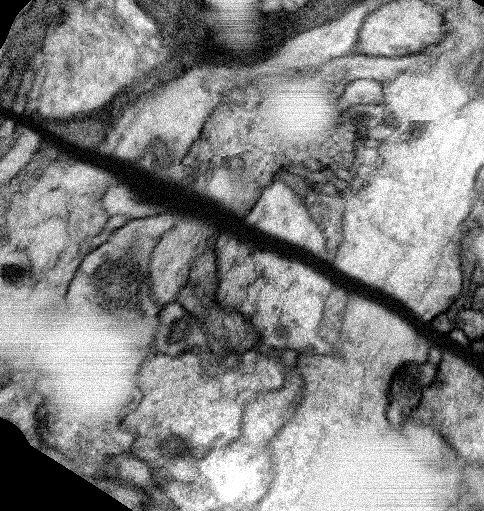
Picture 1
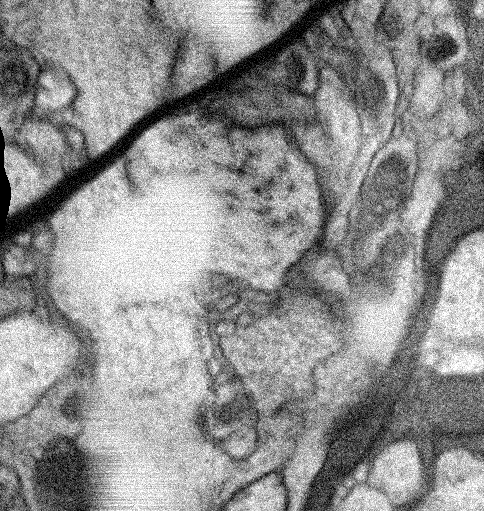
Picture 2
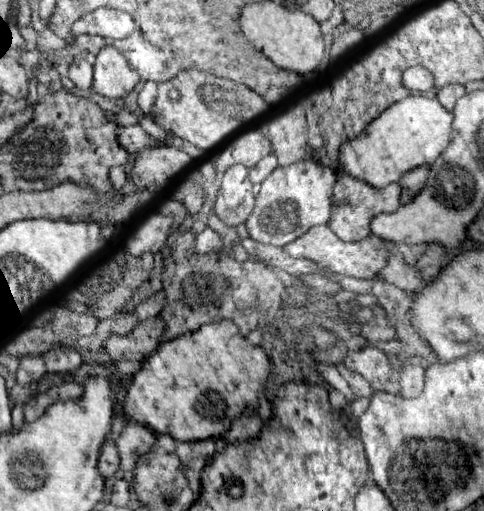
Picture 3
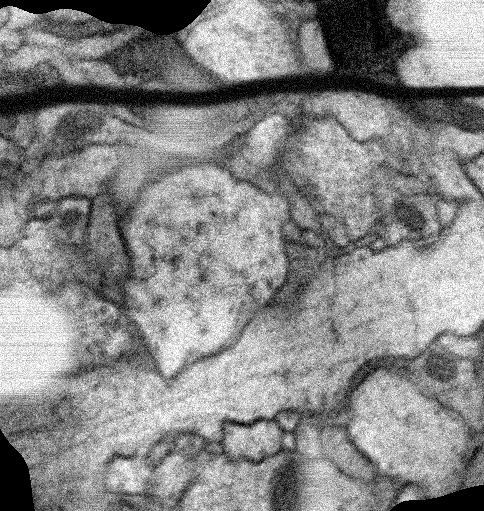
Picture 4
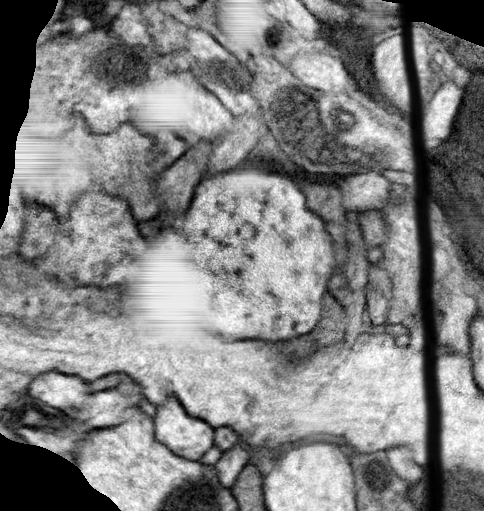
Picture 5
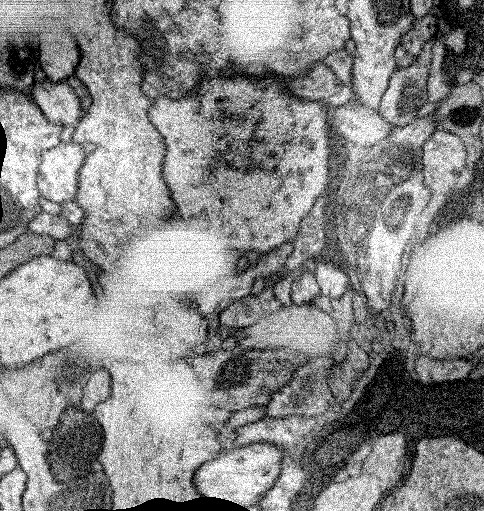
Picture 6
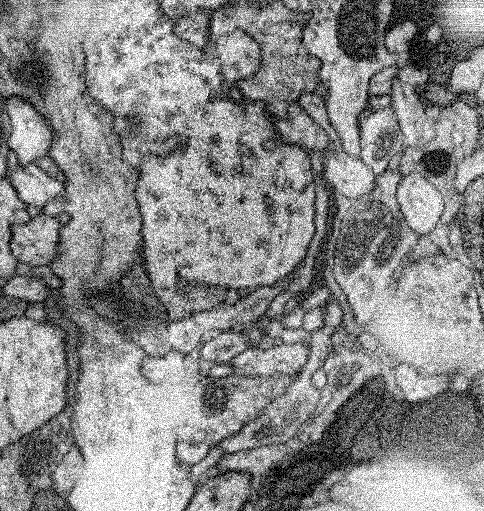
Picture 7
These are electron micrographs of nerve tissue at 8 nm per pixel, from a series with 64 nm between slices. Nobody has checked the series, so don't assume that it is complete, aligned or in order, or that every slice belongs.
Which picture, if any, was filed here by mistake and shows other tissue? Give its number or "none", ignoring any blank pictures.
3

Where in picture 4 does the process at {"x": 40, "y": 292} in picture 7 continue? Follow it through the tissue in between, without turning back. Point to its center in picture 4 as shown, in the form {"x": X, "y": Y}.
{"x": 309, "y": 442}

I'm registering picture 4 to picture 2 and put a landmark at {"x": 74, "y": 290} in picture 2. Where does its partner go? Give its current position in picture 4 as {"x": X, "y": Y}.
{"x": 323, "y": 387}

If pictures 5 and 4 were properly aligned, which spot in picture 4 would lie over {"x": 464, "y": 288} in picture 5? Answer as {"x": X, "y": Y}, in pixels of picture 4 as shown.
{"x": 436, "y": 144}

